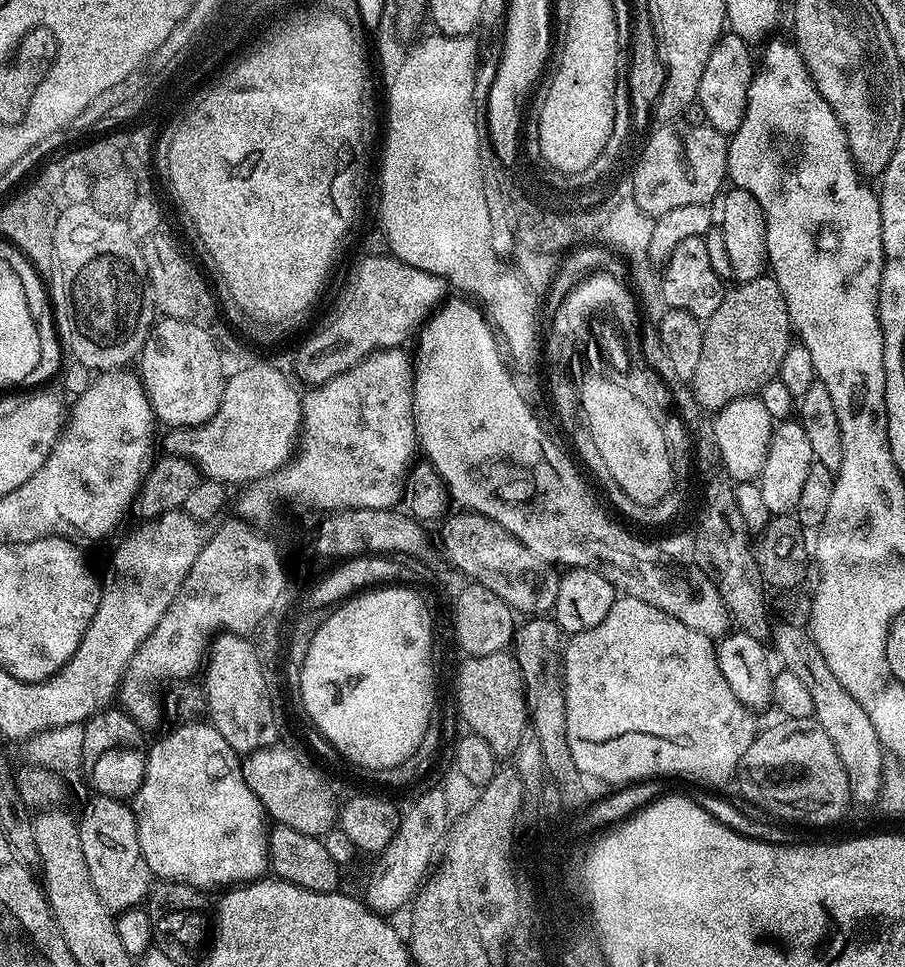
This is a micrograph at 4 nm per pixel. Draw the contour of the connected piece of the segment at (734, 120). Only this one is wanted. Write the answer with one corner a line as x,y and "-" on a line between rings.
731,30
725,31
710,50
706,70
702,70
702,82
698,86
696,99
704,111
704,119
714,130
731,134
742,126
742,118
748,113
748,91
752,85
754,67
749,41
736,36

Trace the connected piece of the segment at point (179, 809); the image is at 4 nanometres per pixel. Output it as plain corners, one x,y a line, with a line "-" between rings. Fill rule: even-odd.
184,722
179,726
147,749
144,781
130,800
132,813
136,815
138,846
146,858
146,866
150,866
157,881
189,884
197,890
228,890
261,879
270,868
270,824
254,790
246,786
241,757
211,723

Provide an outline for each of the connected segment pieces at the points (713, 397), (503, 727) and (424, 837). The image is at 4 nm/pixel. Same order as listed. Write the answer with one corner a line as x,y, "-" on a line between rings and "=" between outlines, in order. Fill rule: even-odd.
765,274
735,286
737,288
729,287
725,291
722,306
718,306
718,310
714,310
714,314
710,314
703,321
702,354
698,357
698,366
690,381
693,398
709,414
719,412
721,408
743,396
756,396
771,380
777,379
782,358
786,356
786,350
794,340
792,321
788,319
788,307
775,276
=
505,650
487,655
486,658
471,661
463,667
461,676
461,704
464,706
464,714
471,721
472,727
476,728
480,735
486,736
496,753
502,758
515,757
516,748
526,731
529,723
528,706
524,703
524,679
520,677
520,667
515,655
=
428,794
405,819
400,819
394,838
373,859
375,860
366,876
362,899
369,909
383,916
398,911
415,897
433,863
438,834
444,824
444,800
442,794

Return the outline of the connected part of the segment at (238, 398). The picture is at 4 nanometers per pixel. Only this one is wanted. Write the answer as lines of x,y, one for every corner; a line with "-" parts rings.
253,362
226,380
222,402
206,423
191,433
192,441
186,449
187,455
198,465
207,479
217,480
225,486
240,484
247,486
254,480
262,480
276,472
281,465
288,462
294,452
294,443
300,431
301,393
290,382
289,374
276,368
275,363
259,364

